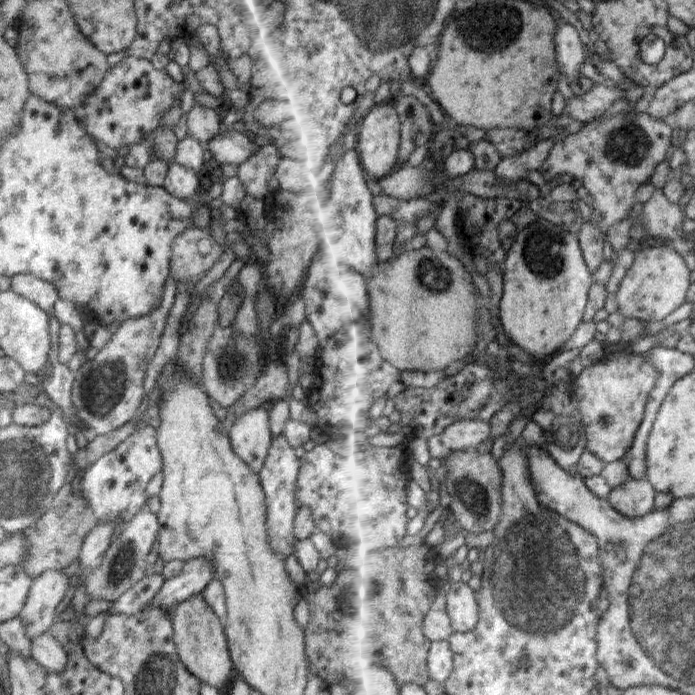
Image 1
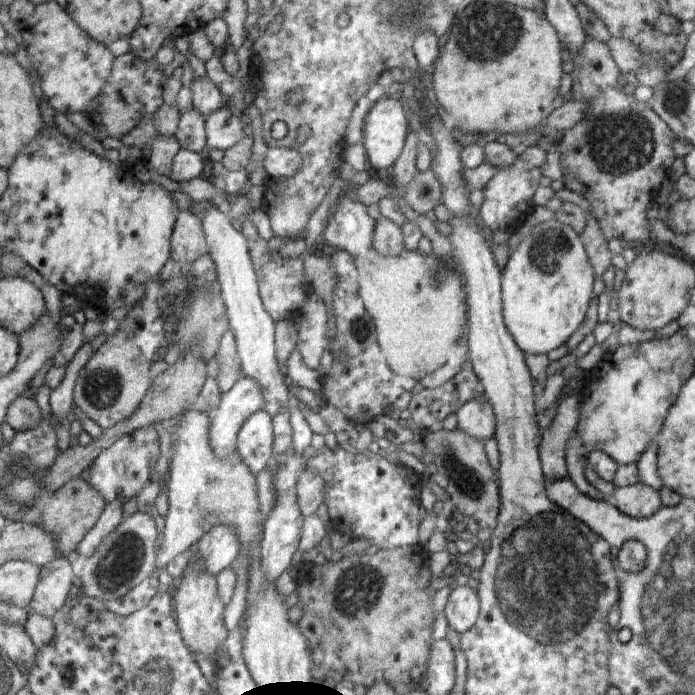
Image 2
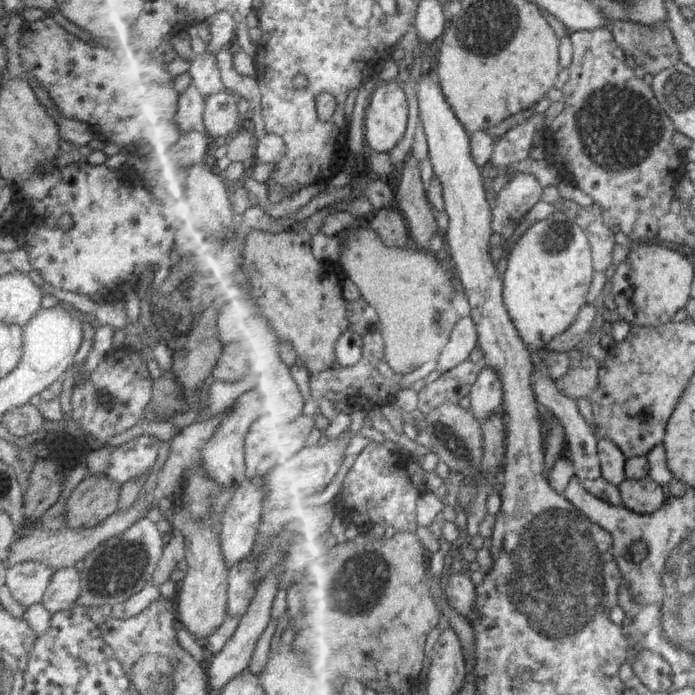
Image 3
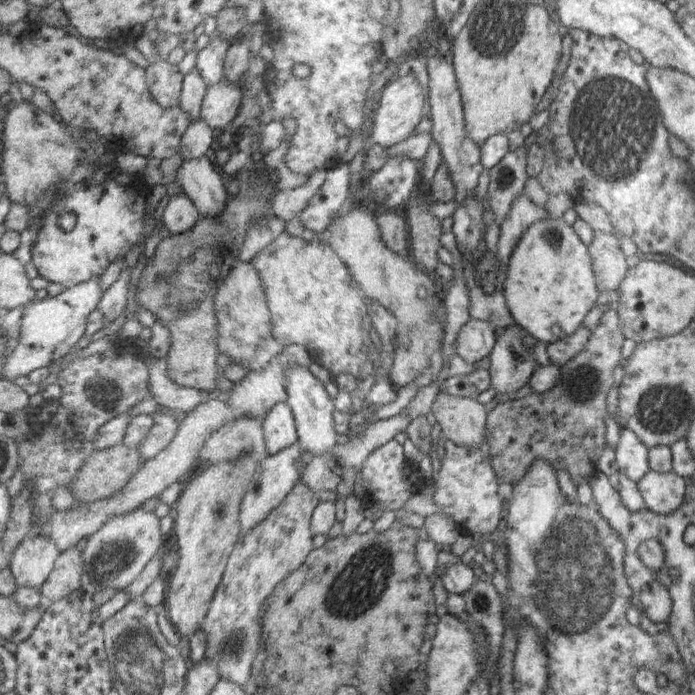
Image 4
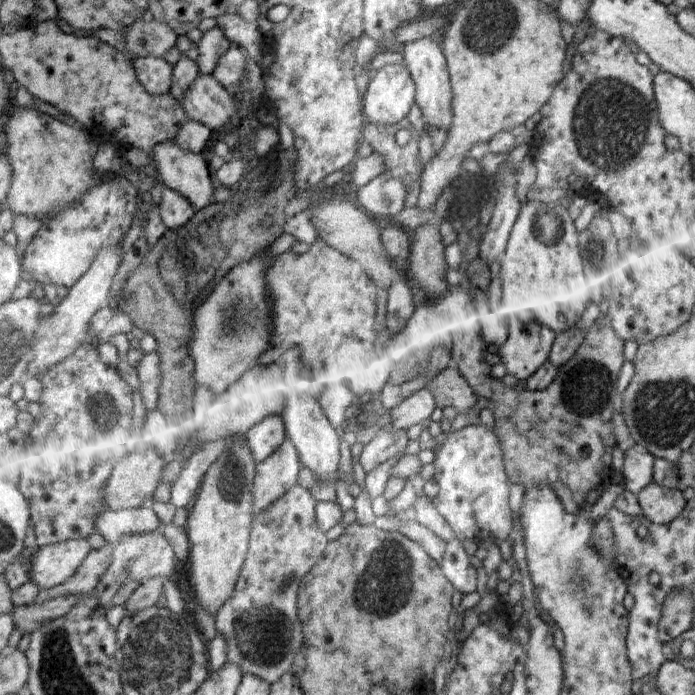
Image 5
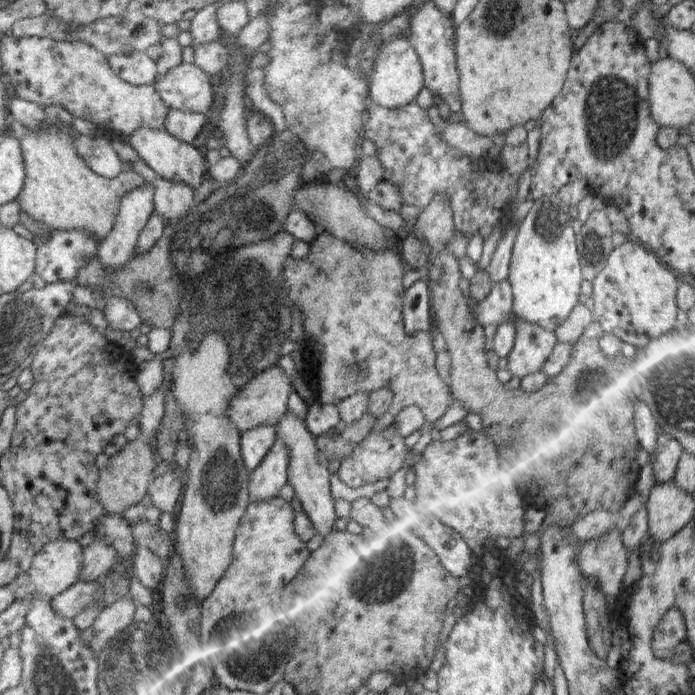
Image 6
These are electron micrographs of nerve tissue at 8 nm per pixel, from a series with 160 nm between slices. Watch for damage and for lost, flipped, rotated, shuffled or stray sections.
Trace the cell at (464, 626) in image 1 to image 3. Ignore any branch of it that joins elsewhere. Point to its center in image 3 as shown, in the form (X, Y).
(462, 593)

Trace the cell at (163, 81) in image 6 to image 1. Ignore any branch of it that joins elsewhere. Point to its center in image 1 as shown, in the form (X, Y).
(231, 148)

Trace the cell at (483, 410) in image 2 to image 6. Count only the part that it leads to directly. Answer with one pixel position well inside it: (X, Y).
(533, 346)

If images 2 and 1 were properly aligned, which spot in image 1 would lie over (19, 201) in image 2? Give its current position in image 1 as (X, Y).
(20, 206)

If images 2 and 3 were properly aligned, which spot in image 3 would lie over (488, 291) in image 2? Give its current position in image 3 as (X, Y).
(487, 286)

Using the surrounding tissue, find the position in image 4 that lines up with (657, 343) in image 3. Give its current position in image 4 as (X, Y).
(668, 348)

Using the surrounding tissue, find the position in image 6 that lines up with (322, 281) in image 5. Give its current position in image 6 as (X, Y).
(329, 281)

